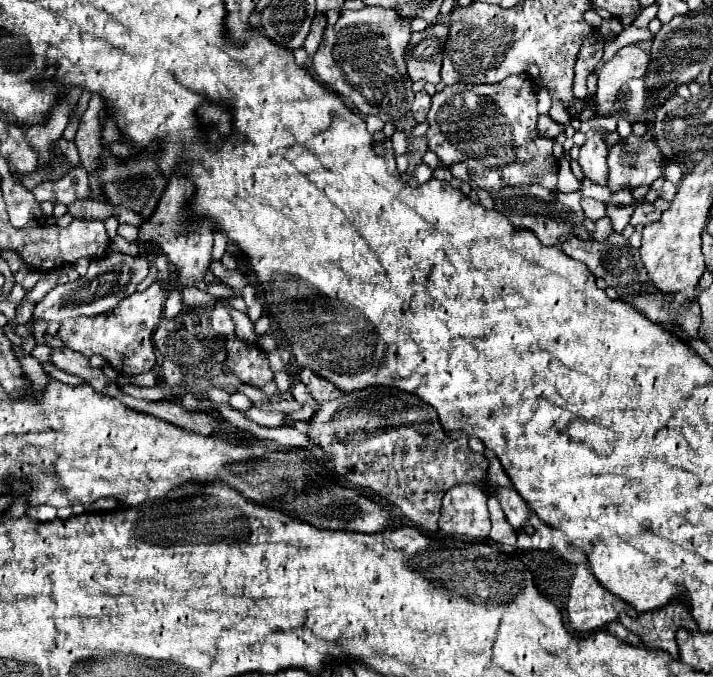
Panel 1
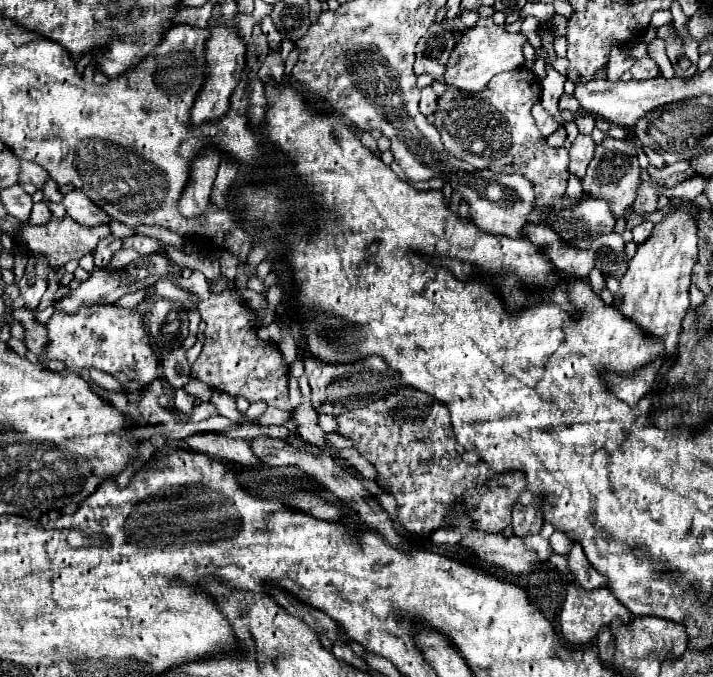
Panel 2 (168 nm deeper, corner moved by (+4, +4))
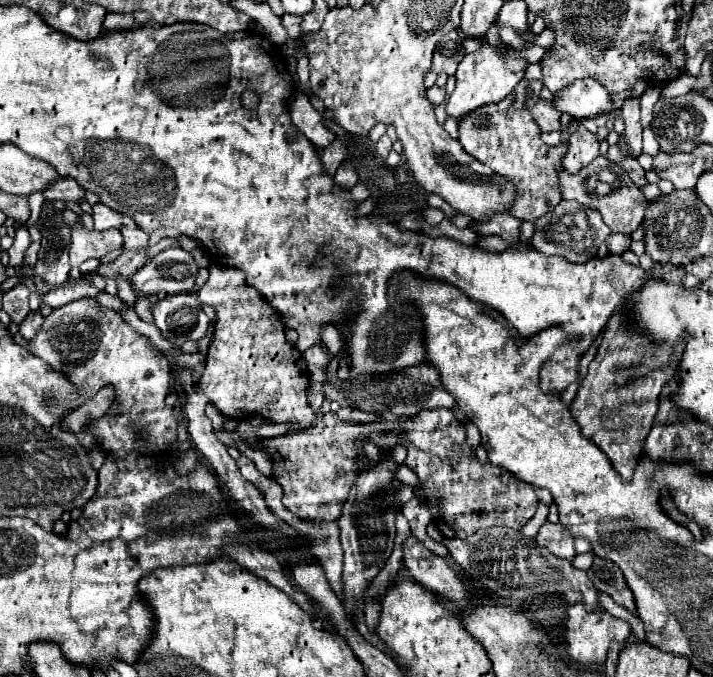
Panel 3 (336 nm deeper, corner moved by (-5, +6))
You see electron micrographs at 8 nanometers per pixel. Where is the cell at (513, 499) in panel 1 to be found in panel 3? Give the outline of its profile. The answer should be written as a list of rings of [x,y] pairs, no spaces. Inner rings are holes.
[[[544,521],[544,525],[538,529],[538,535],[534,537],[538,547],[548,549],[550,553],[562,557],[562,559],[572,559],[574,557],[574,537],[566,533],[566,529],[560,523],[550,523]]]

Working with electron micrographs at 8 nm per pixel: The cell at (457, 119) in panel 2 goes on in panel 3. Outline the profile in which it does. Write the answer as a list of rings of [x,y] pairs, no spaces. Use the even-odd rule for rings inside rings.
[[[522,79],[510,97],[502,99],[498,105],[484,105],[482,109],[476,109],[476,113],[470,113],[470,117],[458,121],[458,141],[464,151],[490,165],[494,173],[506,175],[516,183],[520,193],[516,195],[510,213],[522,221],[536,221],[562,201],[558,173],[562,173],[562,153],[566,153],[566,143],[556,147],[546,145],[540,139],[542,131],[534,121],[532,109],[526,105],[528,95],[540,97],[542,87],[542,81]]]

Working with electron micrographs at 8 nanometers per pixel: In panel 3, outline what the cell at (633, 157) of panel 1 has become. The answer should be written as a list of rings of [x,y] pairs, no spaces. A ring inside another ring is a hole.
[[[602,167],[594,173],[582,169],[576,175],[562,171],[560,173],[560,187],[562,187],[564,199],[576,199],[584,207],[598,209],[604,217],[604,223],[616,233],[630,235],[644,219],[644,211],[646,211],[648,201],[646,201],[644,193],[632,183],[632,179],[628,179],[628,175],[616,175],[612,171],[602,171]]]

